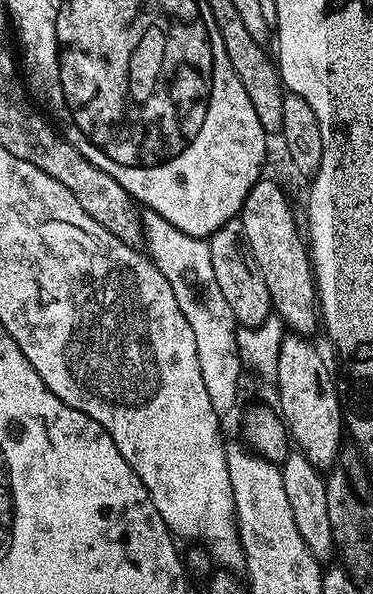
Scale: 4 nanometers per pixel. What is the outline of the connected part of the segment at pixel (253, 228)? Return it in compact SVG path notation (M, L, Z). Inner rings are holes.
M261 176L254 184L254 188L250 188L238 217L242 228L246 228L246 240L258 264L258 272L262 272L262 280L266 280L266 288L270 288L273 311L284 321L285 327L291 333L312 336L316 330L316 318L318 319L318 291L314 279L314 263L301 231L300 234L296 231L296 220L292 216L292 208L288 204L283 188L274 179L268 177Z

